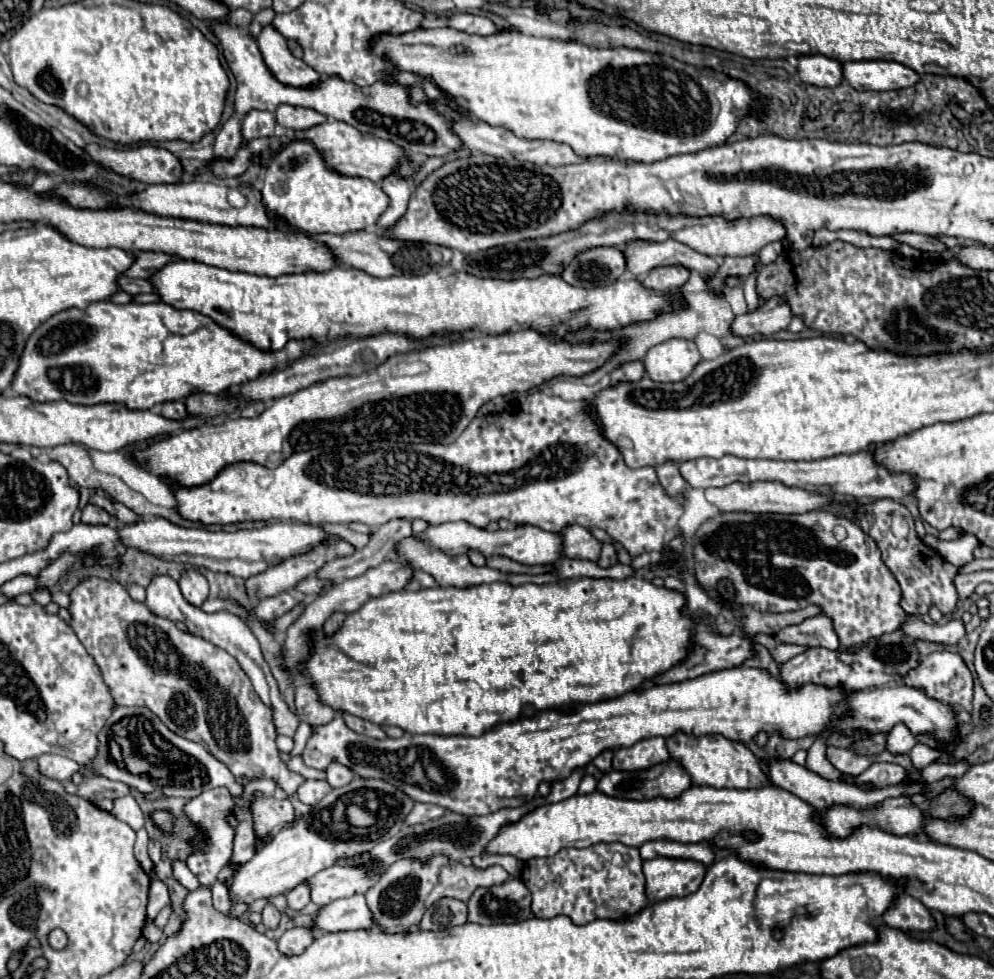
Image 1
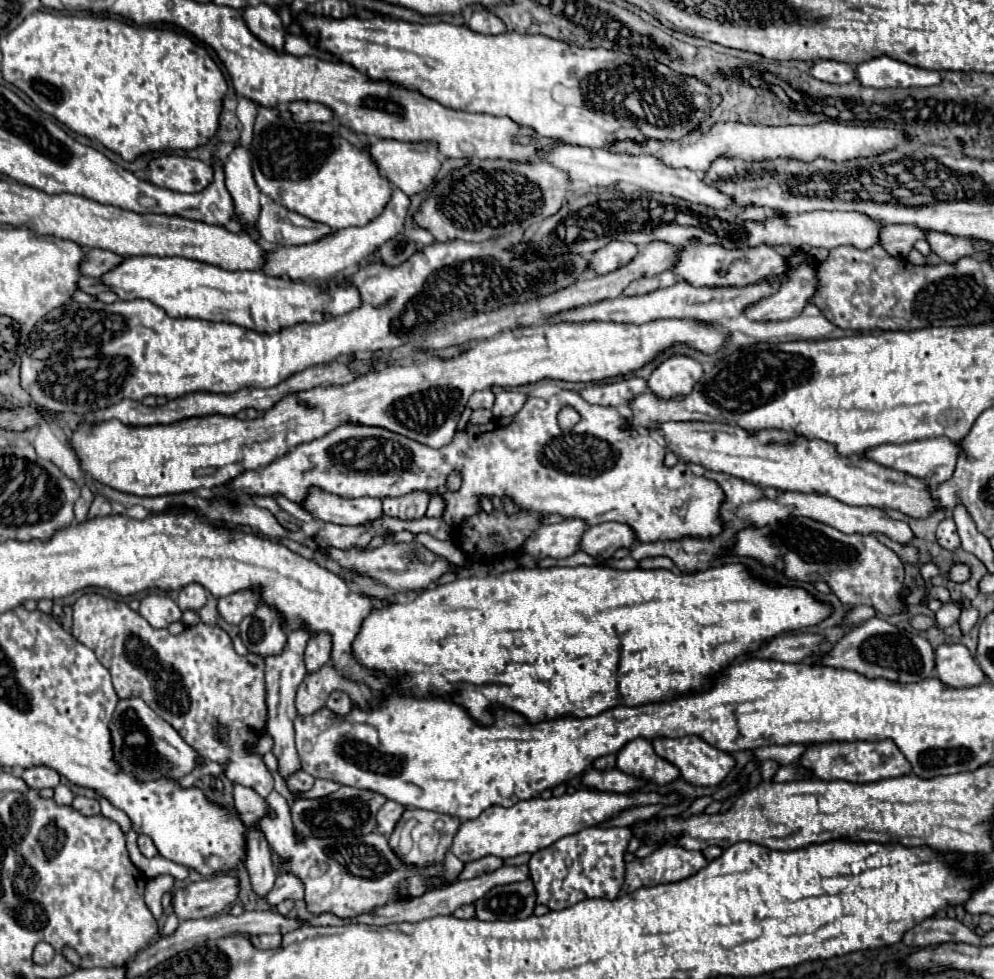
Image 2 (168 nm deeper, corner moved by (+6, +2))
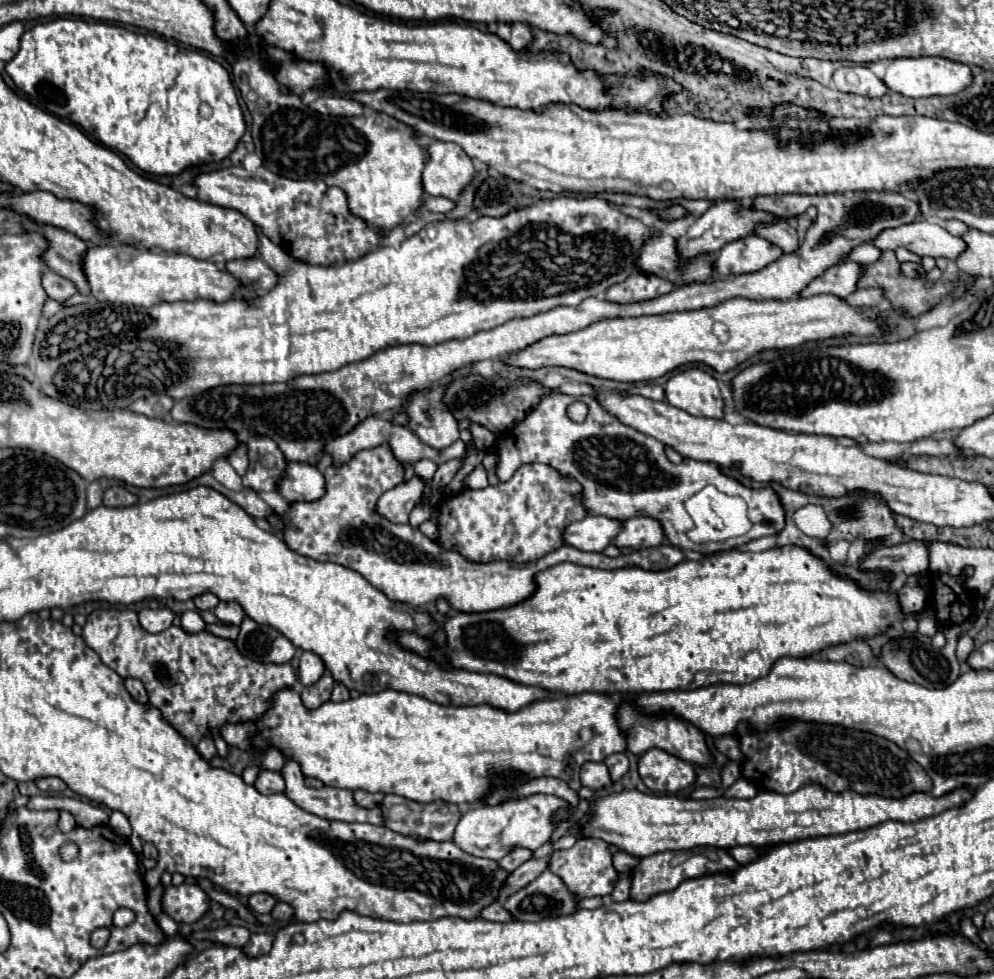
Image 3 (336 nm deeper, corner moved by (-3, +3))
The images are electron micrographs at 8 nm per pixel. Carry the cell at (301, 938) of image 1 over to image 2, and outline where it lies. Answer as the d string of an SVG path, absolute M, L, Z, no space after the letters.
M263 934L263 936L251 936L251 942L257 946L257 948L277 948L281 946L281 940L283 936L281 934Z

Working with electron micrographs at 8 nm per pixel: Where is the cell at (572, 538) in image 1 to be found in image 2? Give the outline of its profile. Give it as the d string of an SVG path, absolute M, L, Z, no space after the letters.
M605 522L597 526L589 526L581 536L581 550L595 558L611 558L613 552L621 546L633 544L633 530L625 524Z

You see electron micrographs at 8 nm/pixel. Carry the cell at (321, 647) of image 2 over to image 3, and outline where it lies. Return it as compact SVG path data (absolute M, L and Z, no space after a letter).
M304 651L300 661L298 661L298 681L306 687L306 685L312 685L314 681L318 681L322 675L324 675L324 663L322 659L316 655L316 653L310 653L310 651Z

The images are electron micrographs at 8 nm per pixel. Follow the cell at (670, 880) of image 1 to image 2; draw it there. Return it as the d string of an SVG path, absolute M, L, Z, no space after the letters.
M665 844L657 848L653 854L627 864L623 892L631 894L645 886L679 882L697 874L697 870L705 866L707 860L703 858L701 852Z

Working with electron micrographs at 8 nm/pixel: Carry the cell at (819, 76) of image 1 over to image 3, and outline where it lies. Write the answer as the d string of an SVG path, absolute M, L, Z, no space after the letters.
M862 65L838 69L834 73L832 85L842 93L854 93L870 99L878 99L888 93L884 81L878 79L868 67L862 67Z

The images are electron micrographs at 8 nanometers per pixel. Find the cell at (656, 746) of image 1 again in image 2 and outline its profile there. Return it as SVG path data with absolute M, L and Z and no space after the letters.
M647 738L627 742L617 752L617 768L629 776L645 778L655 784L667 784L679 776L679 770L671 762L655 754L653 744Z

